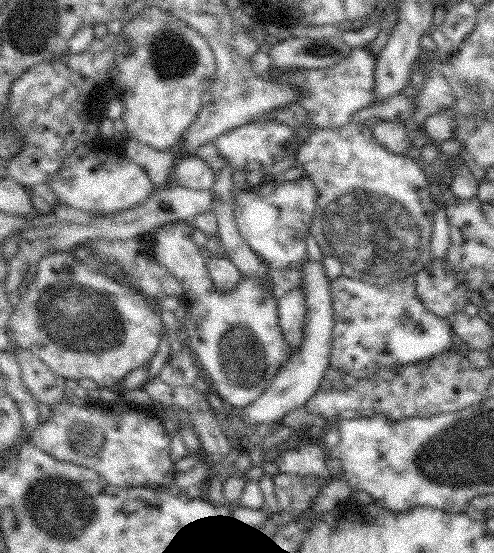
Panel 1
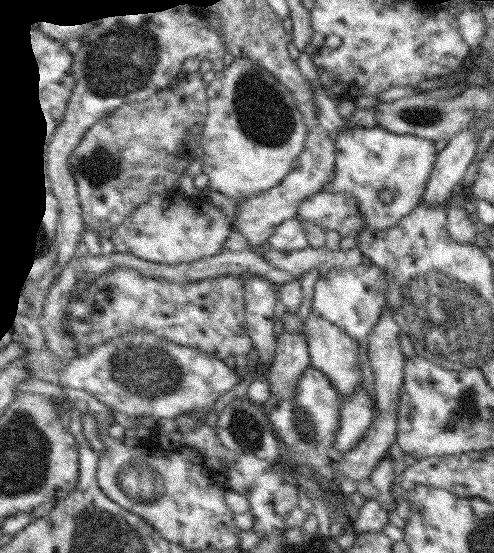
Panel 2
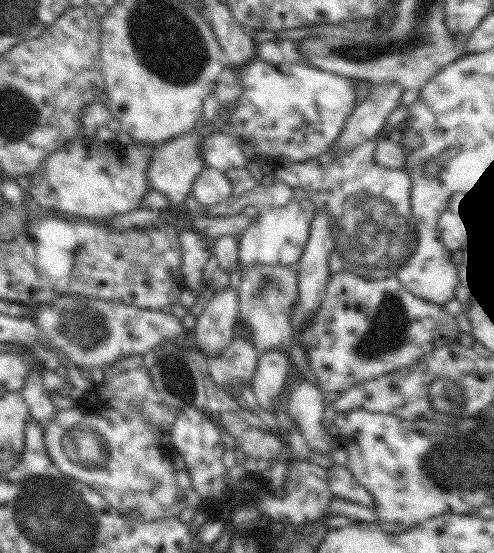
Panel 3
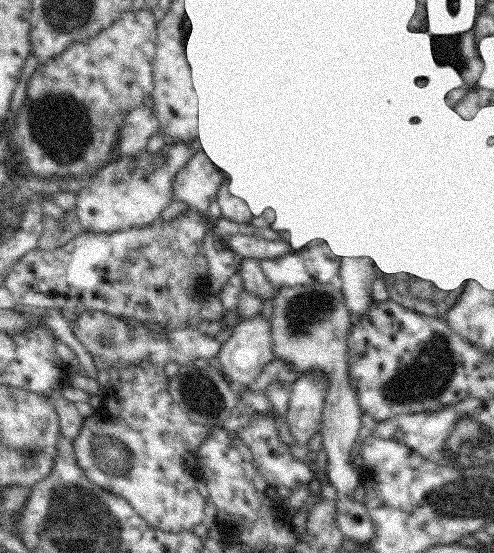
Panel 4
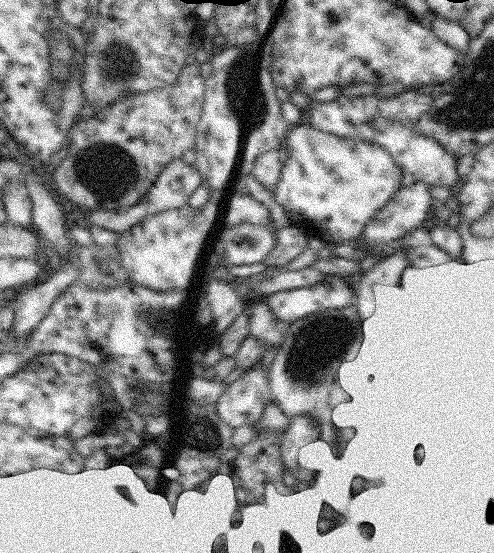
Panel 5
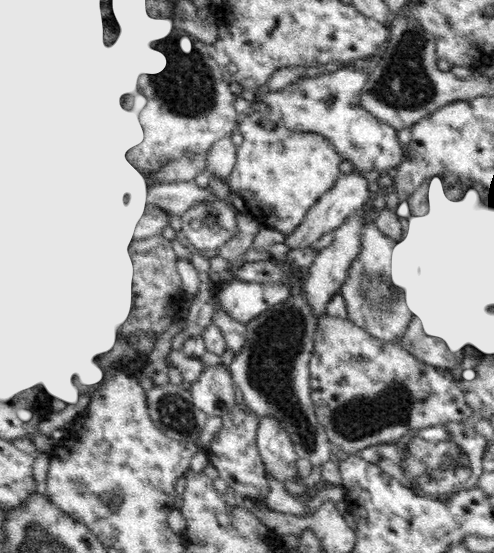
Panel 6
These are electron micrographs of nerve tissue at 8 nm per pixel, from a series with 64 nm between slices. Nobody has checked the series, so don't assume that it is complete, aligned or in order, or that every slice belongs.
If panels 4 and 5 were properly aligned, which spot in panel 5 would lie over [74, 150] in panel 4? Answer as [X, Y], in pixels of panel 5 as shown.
[117, 191]

